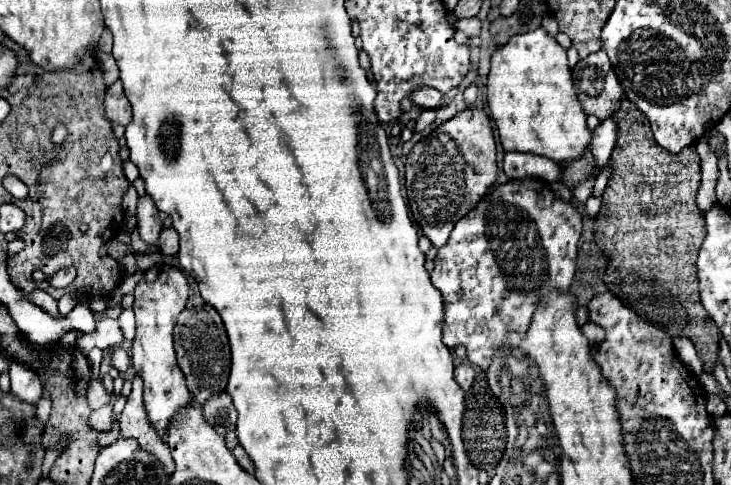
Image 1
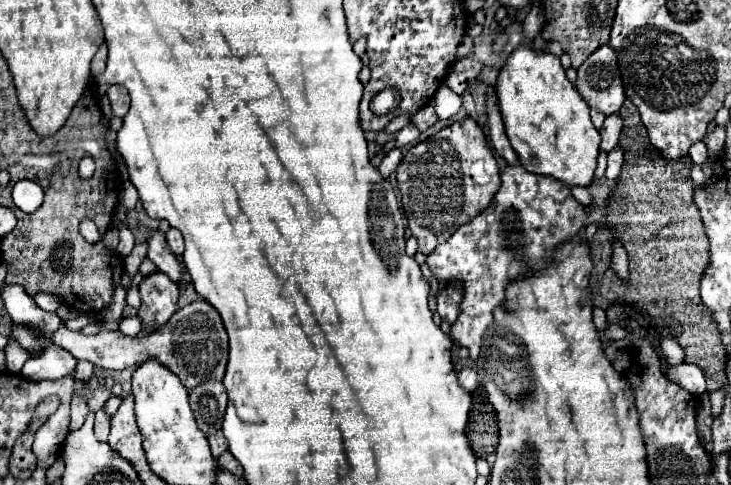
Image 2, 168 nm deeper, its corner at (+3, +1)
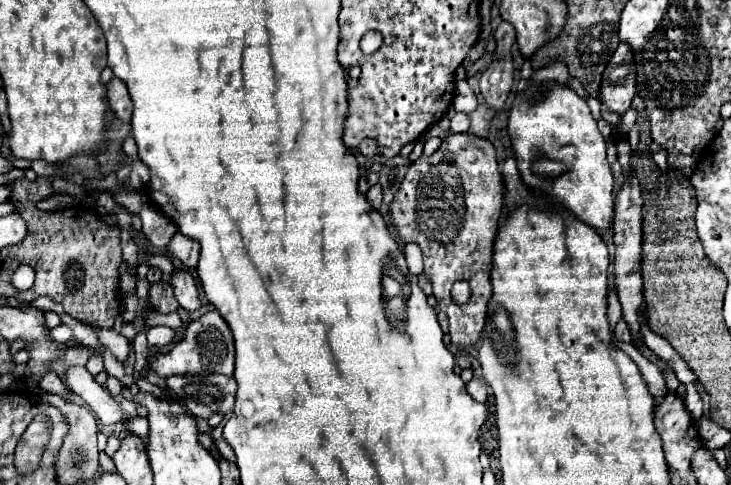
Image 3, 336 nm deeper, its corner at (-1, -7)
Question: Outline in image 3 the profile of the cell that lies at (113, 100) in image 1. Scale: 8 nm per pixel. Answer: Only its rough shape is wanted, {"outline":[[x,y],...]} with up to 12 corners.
{"outline":[[116,77],[108,83],[114,115],[128,123],[132,117],[126,85]]}

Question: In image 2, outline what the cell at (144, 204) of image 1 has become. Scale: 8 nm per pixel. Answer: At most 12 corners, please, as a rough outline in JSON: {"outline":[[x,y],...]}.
{"outline":[[164,233],[148,237],[148,259],[174,283],[182,281],[180,261]]}

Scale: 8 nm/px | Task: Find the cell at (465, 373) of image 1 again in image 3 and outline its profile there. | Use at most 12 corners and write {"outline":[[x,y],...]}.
{"outline":[[472,379],[466,385],[476,401],[484,403],[488,397],[486,383],[482,379]]}

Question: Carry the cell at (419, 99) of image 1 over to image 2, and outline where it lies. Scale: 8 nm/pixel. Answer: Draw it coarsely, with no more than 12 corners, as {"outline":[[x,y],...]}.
{"outline":[[446,85],[434,97],[440,119],[454,117],[462,107],[460,95]]}

